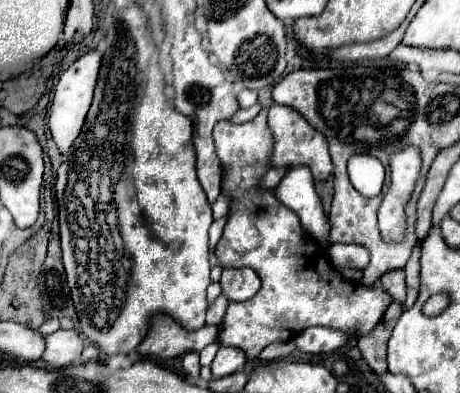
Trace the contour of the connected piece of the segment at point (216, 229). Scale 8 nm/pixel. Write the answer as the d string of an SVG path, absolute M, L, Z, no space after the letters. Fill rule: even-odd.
M225 217L223 219L219 219L219 221L215 221L213 225L211 225L211 229L209 229L209 249L211 249L211 257L215 259L215 247L217 247L217 243L219 243L219 237L221 237L221 233L223 233L223 225L225 225Z

